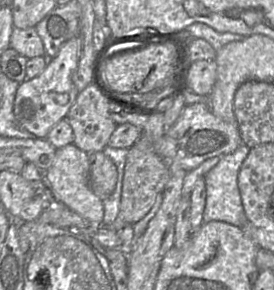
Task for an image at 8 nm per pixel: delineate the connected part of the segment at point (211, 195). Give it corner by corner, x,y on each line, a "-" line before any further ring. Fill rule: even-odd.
242,143
234,152
221,156
217,165
204,176
206,204
203,223
217,220
240,228
248,226
238,187
238,174
250,149

